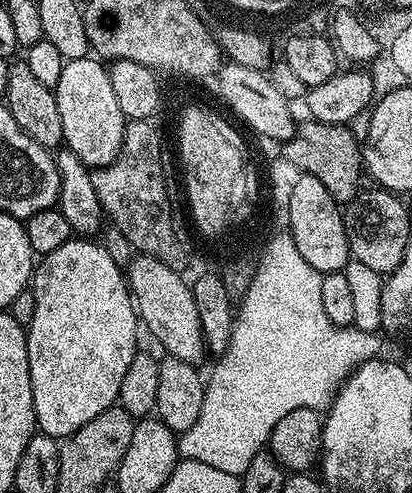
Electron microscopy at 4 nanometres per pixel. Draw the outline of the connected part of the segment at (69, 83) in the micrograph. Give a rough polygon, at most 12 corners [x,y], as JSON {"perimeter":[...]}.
{"perimeter":[[67,60],[54,97],[64,144],[93,170],[122,145],[127,118],[109,67]]}

